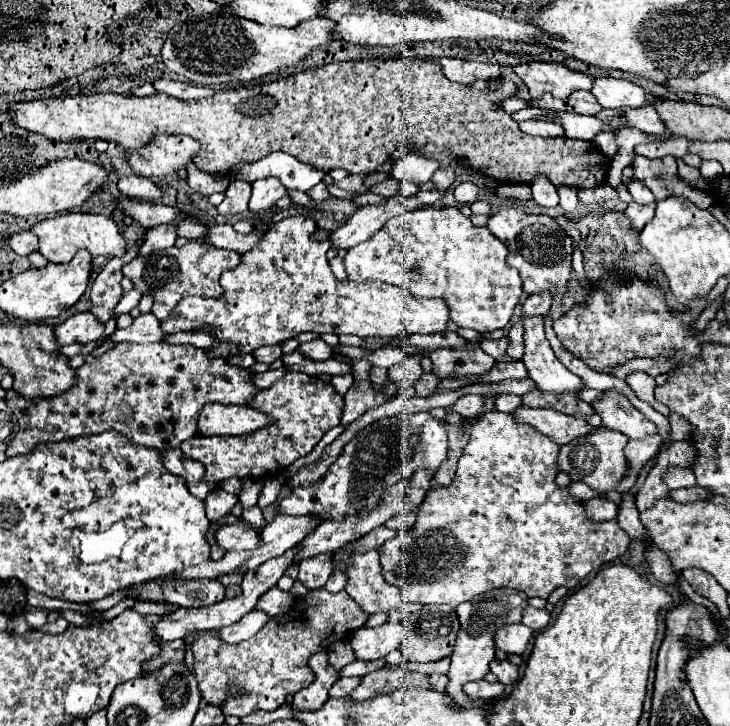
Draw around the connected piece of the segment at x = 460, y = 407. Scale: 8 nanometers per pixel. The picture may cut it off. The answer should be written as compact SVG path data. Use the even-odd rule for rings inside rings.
M465 395L453 407L463 417L477 417L481 413L481 409L483 409L483 397L481 395Z

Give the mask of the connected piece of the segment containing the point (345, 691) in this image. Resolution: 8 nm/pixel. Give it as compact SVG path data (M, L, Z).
M339 677L329 691L329 697L349 697L349 693L359 685L359 677Z

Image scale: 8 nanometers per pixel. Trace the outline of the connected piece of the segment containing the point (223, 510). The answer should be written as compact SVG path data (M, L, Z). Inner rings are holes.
M219 487L219 489L211 491L211 493L207 495L207 499L205 499L207 517L209 517L211 521L217 521L217 519L229 515L231 509L233 509L237 503L239 503L239 499L237 499L235 495L231 495L231 493L227 493L227 491L223 491L223 489Z

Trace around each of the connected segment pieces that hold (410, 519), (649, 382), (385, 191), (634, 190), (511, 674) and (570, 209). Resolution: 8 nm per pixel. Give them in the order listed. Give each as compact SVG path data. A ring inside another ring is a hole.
M417 509L411 511L411 513L405 513L405 515L395 515L385 525L395 527L395 529L407 529L407 527L415 525L415 517L417 517Z
M633 373L633 375L629 375L625 381L627 381L627 385L633 389L633 393L635 393L639 399L647 401L647 403L653 405L659 413L663 413L665 417L669 417L669 409L667 409L665 405L661 405L659 401L655 401L655 395L653 395L655 379L653 379L653 377L649 377L649 375L645 375L645 373Z
M387 178L381 183L378 183L370 188L370 191L389 198L396 195L399 191L399 182L394 178Z
M633 179L633 183L627 187L627 191L631 193L633 201L637 201L637 203L641 203L641 205L649 205L649 203L655 201L653 193L651 193L641 181L637 181L637 179Z
M507 659L505 661L493 661L491 663L491 671L497 675L497 679L499 679L499 683L503 683L503 685L513 685L513 683L517 683L517 679L519 679L519 671L517 671L517 667L513 665L513 663L509 663Z
M559 189L559 197L561 203L559 207L563 209L565 215L573 215L579 207L579 199L577 199L577 189Z

